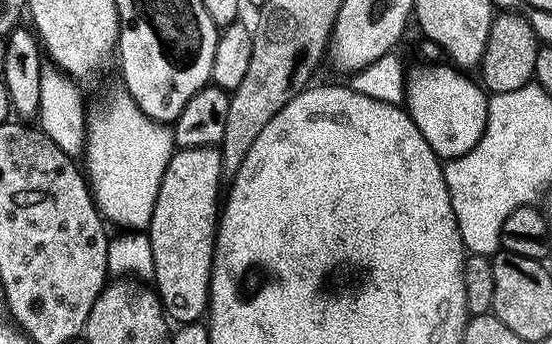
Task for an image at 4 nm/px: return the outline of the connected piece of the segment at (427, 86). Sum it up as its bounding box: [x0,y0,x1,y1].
[404,63,487,158]

